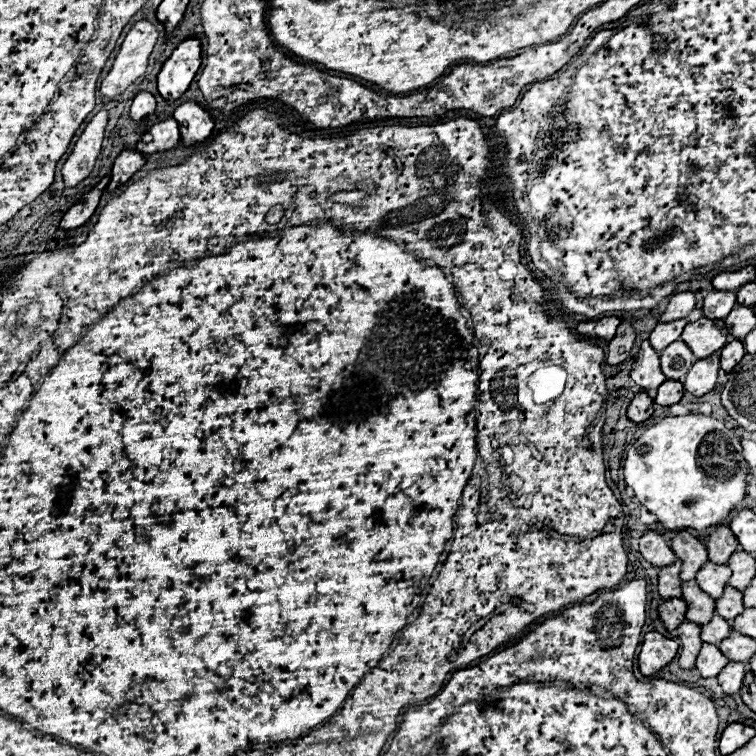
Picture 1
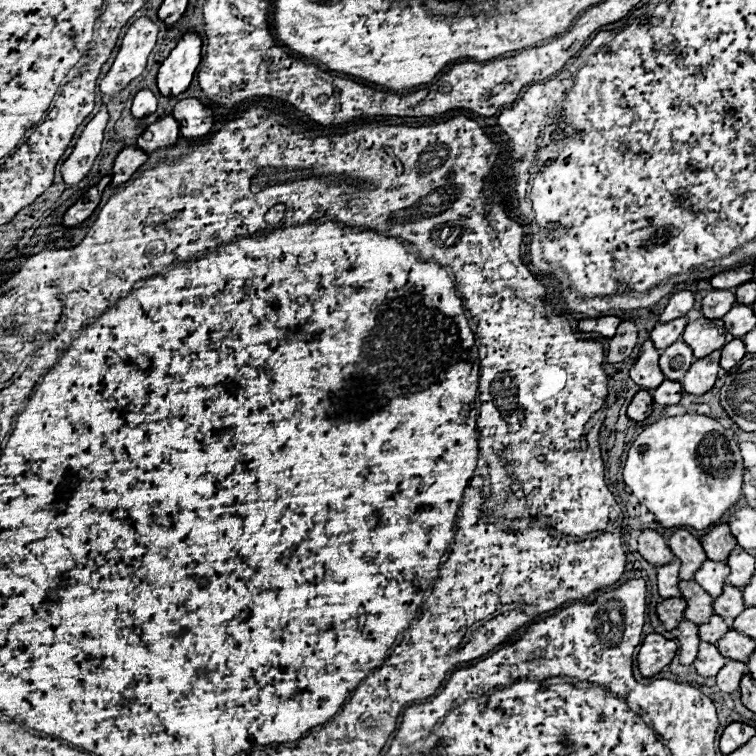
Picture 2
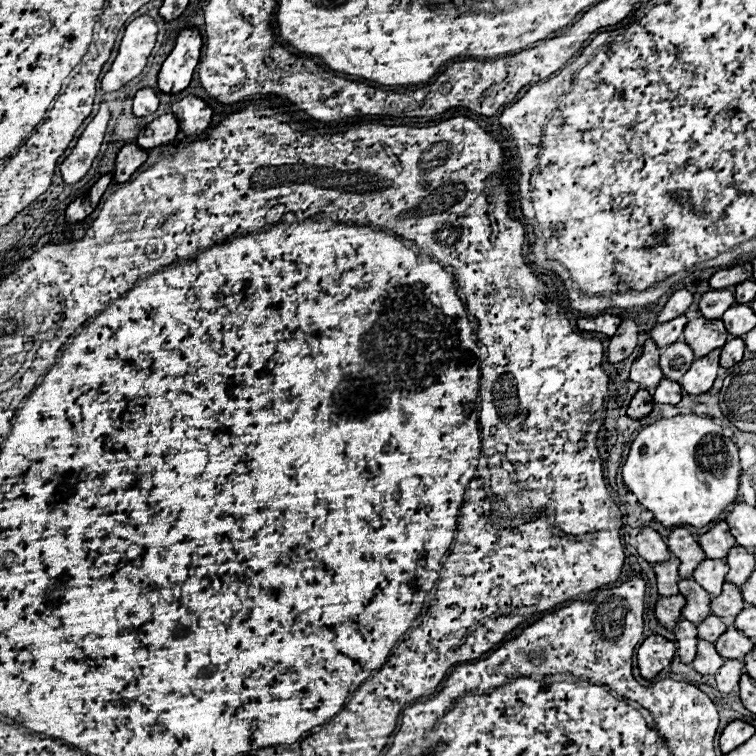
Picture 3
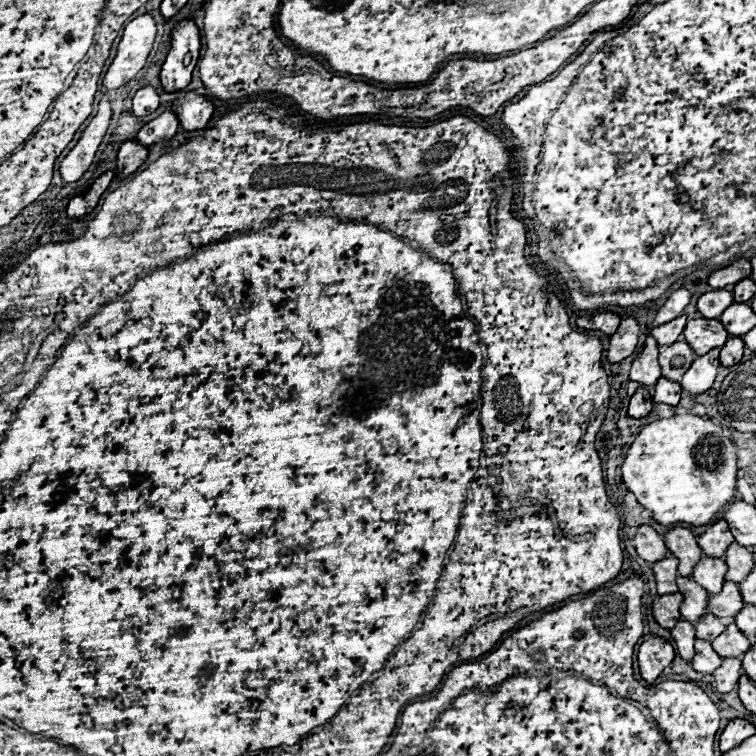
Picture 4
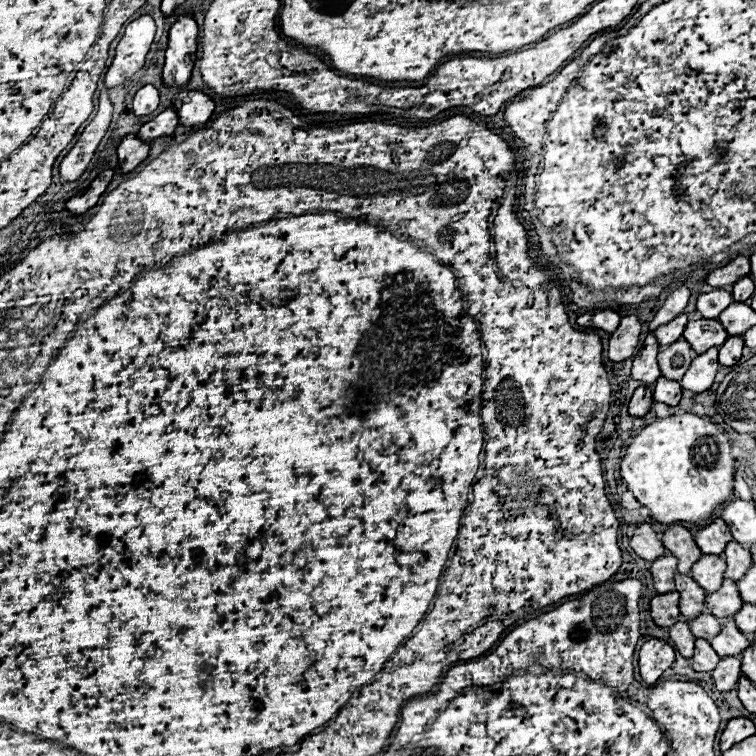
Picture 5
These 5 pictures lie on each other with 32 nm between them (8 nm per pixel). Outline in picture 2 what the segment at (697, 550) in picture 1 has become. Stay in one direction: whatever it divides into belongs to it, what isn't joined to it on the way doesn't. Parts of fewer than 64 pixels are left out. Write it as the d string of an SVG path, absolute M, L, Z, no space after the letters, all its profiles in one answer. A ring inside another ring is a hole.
M678 528L670 536L668 546L674 552L674 556L680 558L680 562L682 562L682 566L680 566L680 578L682 580L692 580L694 572L706 560L706 554L704 554L700 542L688 530Z

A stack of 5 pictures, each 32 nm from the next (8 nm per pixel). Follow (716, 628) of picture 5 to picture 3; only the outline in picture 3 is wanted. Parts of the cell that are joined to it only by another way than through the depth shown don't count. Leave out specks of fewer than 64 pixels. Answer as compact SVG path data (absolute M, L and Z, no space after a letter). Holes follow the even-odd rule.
M710 614L706 620L696 624L696 628L698 628L698 638L708 640L708 642L716 642L716 638L720 634L724 634L726 624L722 622L722 618L716 618L714 614Z

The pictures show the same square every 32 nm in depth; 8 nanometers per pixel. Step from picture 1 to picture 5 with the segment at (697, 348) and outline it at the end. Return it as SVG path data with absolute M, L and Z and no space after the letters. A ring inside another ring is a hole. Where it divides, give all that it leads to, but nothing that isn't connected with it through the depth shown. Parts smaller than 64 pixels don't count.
M690 320L684 328L684 340L690 342L692 350L702 354L704 350L712 346L722 346L728 340L728 334L724 334L724 328L716 320Z

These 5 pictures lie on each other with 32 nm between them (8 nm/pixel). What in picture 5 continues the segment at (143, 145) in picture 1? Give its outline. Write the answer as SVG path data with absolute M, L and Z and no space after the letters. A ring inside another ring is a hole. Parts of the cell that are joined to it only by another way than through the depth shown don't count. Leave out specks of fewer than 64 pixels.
M166 108L162 114L158 114L154 120L146 122L140 132L138 132L138 138L142 138L144 142L152 142L154 138L158 136L166 136L166 134L172 134L174 128L178 126L178 114L174 108Z

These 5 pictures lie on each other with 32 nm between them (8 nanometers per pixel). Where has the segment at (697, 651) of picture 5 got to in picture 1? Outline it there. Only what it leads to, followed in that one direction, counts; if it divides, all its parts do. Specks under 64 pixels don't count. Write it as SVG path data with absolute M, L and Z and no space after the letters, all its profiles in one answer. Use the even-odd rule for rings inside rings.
M702 644L700 654L696 658L696 670L700 672L702 678L714 678L720 674L720 670L728 664L730 660L720 654L720 650L714 644Z

